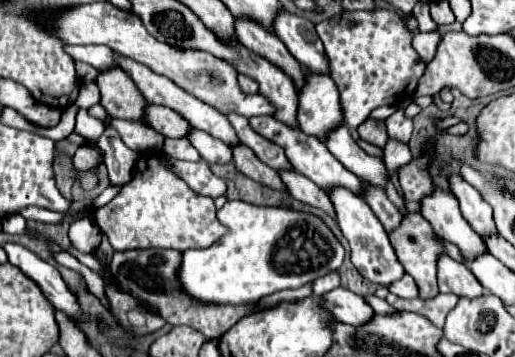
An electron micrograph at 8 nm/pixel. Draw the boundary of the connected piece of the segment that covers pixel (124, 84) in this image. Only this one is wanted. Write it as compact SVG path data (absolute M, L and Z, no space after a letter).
M118 67L116 71L100 71L96 83L102 95L100 103L106 111L110 111L110 117L144 123L148 103L126 71Z

